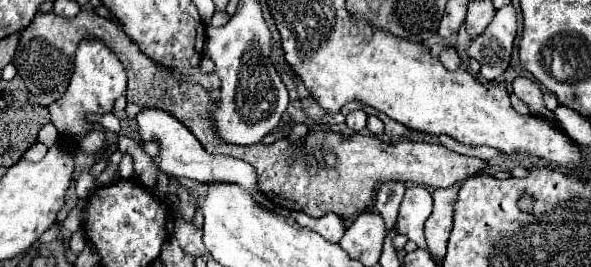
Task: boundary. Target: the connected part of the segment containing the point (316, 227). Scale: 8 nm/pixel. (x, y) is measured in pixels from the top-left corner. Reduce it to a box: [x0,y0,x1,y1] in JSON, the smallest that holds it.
[291,211,344,242]

